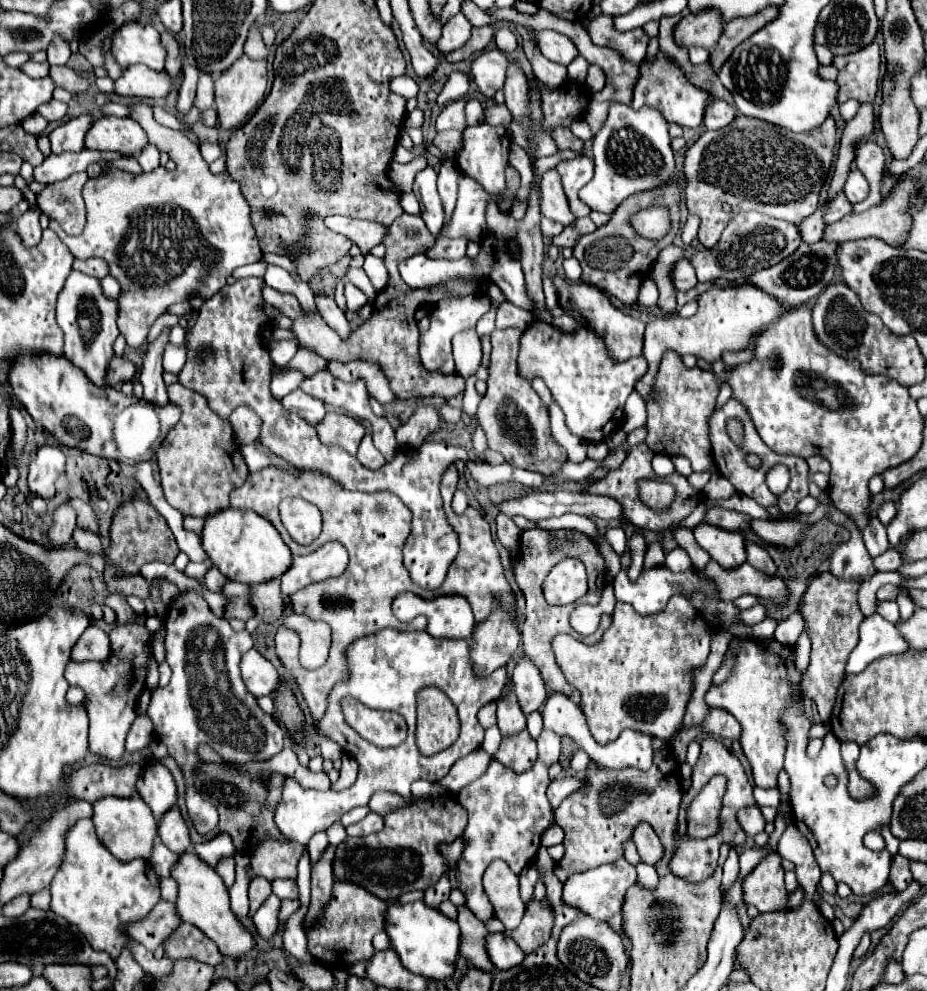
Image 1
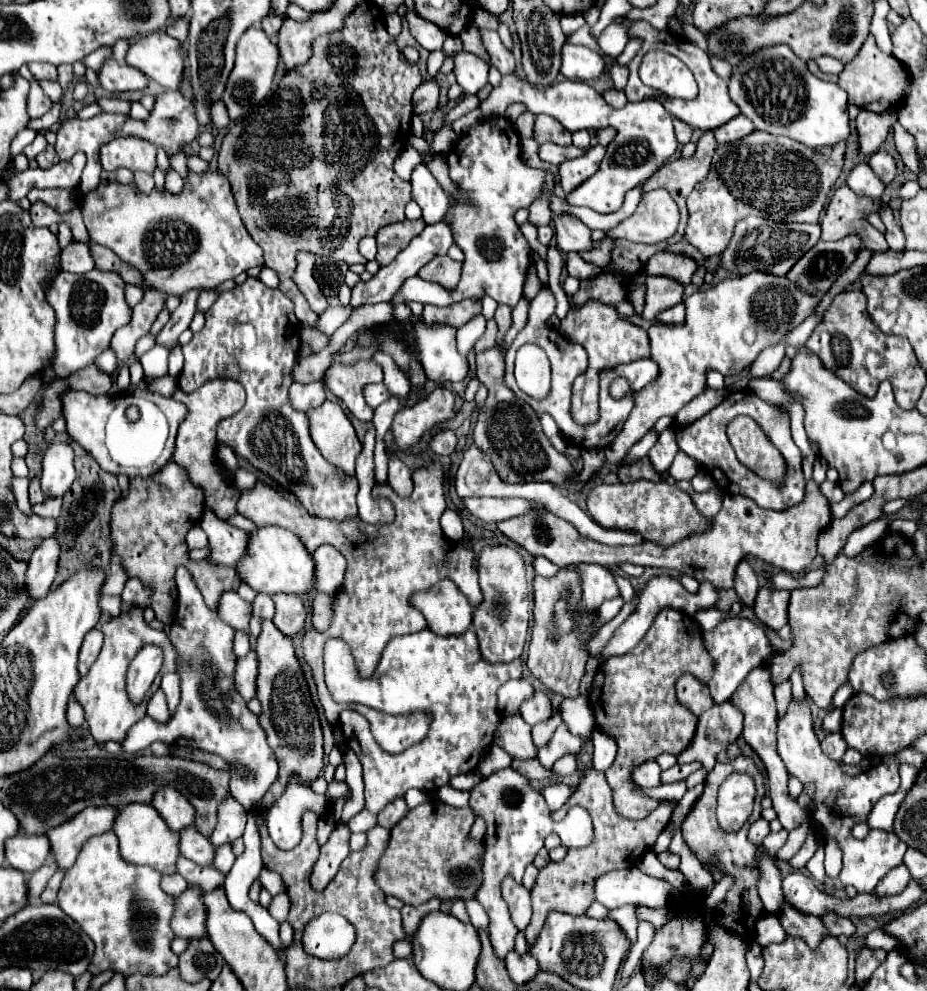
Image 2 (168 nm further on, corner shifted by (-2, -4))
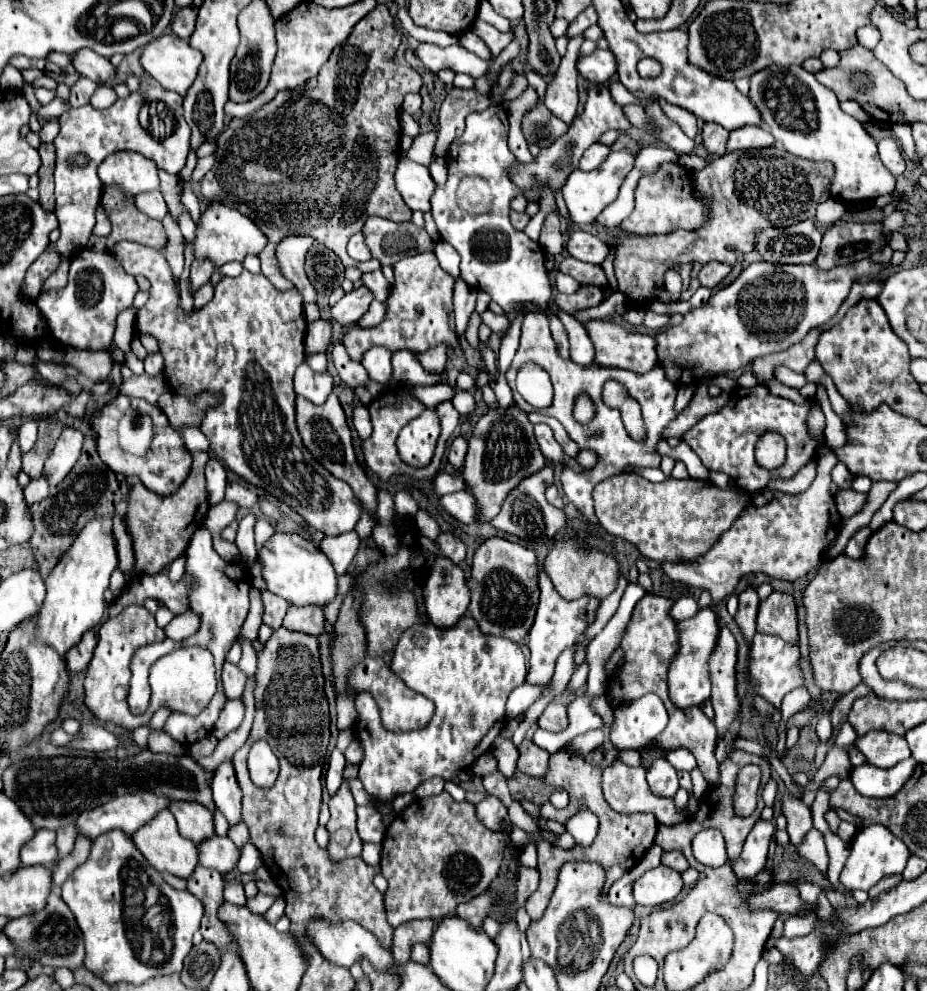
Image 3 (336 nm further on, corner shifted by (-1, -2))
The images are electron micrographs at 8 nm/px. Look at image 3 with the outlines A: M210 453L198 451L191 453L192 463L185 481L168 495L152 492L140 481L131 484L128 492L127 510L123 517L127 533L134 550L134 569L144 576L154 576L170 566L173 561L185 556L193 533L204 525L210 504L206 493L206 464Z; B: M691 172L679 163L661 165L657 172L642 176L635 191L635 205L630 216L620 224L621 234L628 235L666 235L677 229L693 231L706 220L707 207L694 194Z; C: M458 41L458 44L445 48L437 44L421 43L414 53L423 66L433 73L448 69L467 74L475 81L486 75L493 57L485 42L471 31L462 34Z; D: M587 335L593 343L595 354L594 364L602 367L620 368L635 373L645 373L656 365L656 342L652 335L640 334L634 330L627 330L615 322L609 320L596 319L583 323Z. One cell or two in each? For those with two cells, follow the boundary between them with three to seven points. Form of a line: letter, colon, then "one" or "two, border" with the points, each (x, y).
A: one
B: one
C: two, border (458, 44), (462, 44), (467, 49), (489, 61)
D: one

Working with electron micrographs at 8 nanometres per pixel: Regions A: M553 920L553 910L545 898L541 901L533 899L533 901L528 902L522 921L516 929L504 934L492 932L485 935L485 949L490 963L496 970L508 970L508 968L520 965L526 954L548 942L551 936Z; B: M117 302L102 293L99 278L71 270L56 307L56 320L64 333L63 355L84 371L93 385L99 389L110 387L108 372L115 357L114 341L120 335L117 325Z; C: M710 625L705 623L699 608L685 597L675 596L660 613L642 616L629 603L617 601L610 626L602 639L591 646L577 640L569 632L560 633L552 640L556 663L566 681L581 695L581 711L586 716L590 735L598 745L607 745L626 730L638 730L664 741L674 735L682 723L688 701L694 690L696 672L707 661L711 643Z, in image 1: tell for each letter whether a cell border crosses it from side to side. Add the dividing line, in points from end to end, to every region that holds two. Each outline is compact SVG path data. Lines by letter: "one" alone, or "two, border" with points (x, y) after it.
A: two, border (508, 932), (515, 943), (525, 954)
B: one
C: one

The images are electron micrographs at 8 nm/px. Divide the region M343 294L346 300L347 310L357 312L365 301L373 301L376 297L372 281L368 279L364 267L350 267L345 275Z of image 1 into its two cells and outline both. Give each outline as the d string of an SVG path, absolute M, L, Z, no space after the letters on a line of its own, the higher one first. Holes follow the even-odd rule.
M350 267L345 279L352 281L352 284L355 284L359 290L362 290L366 297L369 298L369 301L372 302L374 297L376 297L377 290L375 290L372 281L368 279L364 267Z
M345 279L343 280L343 283L343 294L346 300L347 310L357 312L357 310L361 308L365 301L369 301L369 298L367 298L364 292L362 292L362 290L359 290L355 284L352 284L352 281Z

